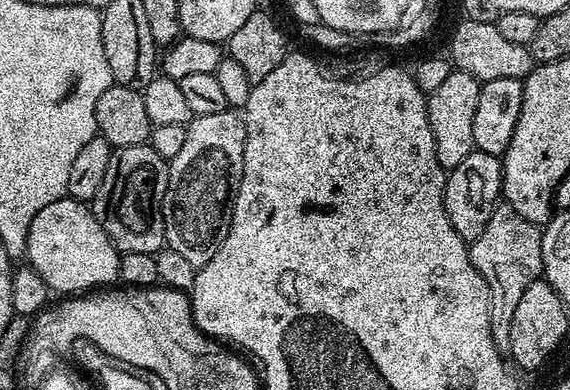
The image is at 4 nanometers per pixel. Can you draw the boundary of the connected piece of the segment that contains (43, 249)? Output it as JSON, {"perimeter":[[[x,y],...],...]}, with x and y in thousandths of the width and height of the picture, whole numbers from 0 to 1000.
{"perimeter":[[[119,503],[107,513],[93,513],[93,523],[72,533],[72,544],[65,544],[65,554],[58,554],[58,569],[51,574],[46,669],[98,756],[132,759],[140,749],[193,736],[193,723],[200,726],[207,715],[211,659],[211,644],[204,641],[191,615],[184,585],[177,585],[177,574],[167,562],[165,536],[154,521],[137,518],[133,508]]]}

